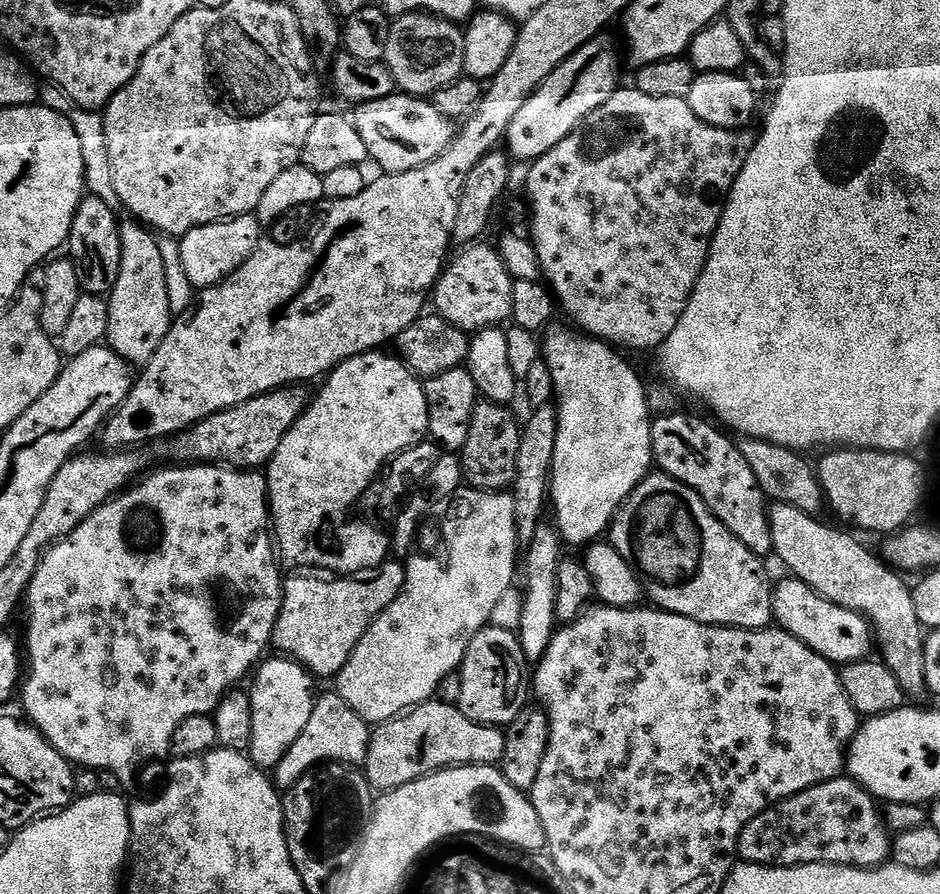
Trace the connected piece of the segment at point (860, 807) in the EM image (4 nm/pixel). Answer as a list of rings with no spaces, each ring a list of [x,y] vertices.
[[[841,774],[835,776],[833,780],[822,782],[818,786],[810,786],[806,790],[802,790],[782,802],[778,802],[773,808],[768,808],[762,814],[758,814],[758,818],[751,820],[746,826],[746,830],[742,830],[738,845],[738,856],[743,863],[757,864],[763,868],[797,868],[803,864],[841,864],[851,868],[879,868],[880,865],[887,864],[890,860],[890,833],[884,826],[881,809],[873,796],[859,782]]]

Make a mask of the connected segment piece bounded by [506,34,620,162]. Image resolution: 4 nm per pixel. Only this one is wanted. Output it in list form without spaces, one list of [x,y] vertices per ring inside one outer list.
[[[601,34],[586,46],[582,46],[569,60],[559,64],[550,74],[550,78],[542,81],[539,88],[533,92],[532,97],[524,103],[522,110],[518,110],[514,122],[510,122],[510,130],[506,137],[506,151],[509,157],[516,162],[519,160],[531,162],[542,154],[554,150],[554,146],[558,146],[558,142],[562,142],[562,138],[569,136],[591,112],[598,110],[598,106],[602,106],[602,102],[606,102],[606,98],[610,98],[616,93],[618,87],[616,79],[619,76],[620,56],[616,53],[615,42],[608,37],[608,34]]]

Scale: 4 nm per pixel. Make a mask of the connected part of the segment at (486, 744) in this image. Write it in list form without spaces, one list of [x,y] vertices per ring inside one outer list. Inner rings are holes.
[[[433,698],[427,704],[420,704],[404,715],[379,725],[372,732],[368,759],[364,761],[362,771],[373,789],[381,788],[379,791],[387,794],[441,768],[466,764],[496,766],[506,750],[504,734],[503,727],[474,722],[466,718],[457,705],[443,704]]]

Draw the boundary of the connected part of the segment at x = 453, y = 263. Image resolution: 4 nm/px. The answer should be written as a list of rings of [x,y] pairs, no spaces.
[[[477,242],[451,257],[436,281],[434,289],[435,315],[442,317],[450,326],[458,326],[458,330],[475,334],[484,328],[495,328],[511,321],[512,293],[511,274],[503,264],[503,258],[492,244]]]

